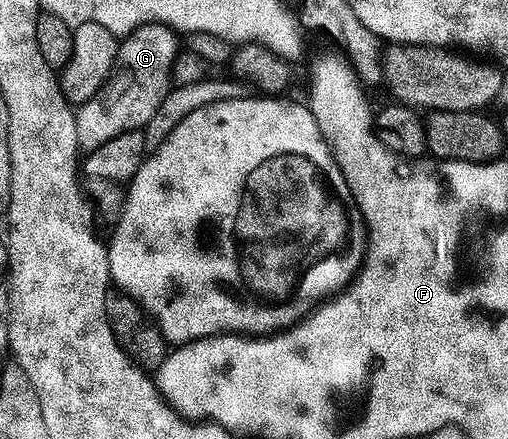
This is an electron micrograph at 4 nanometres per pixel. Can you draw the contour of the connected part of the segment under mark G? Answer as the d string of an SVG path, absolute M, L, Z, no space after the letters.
M159 23L140 25L139 28L128 34L117 46L117 58L113 64L113 71L103 83L101 90L91 99L87 99L83 104L76 106L75 135L77 136L78 150L90 153L95 151L95 147L103 147L103 143L107 143L107 139L115 139L115 135L119 135L123 131L144 130L145 125L169 93L173 64L178 52L178 34L168 25L160 25Z

